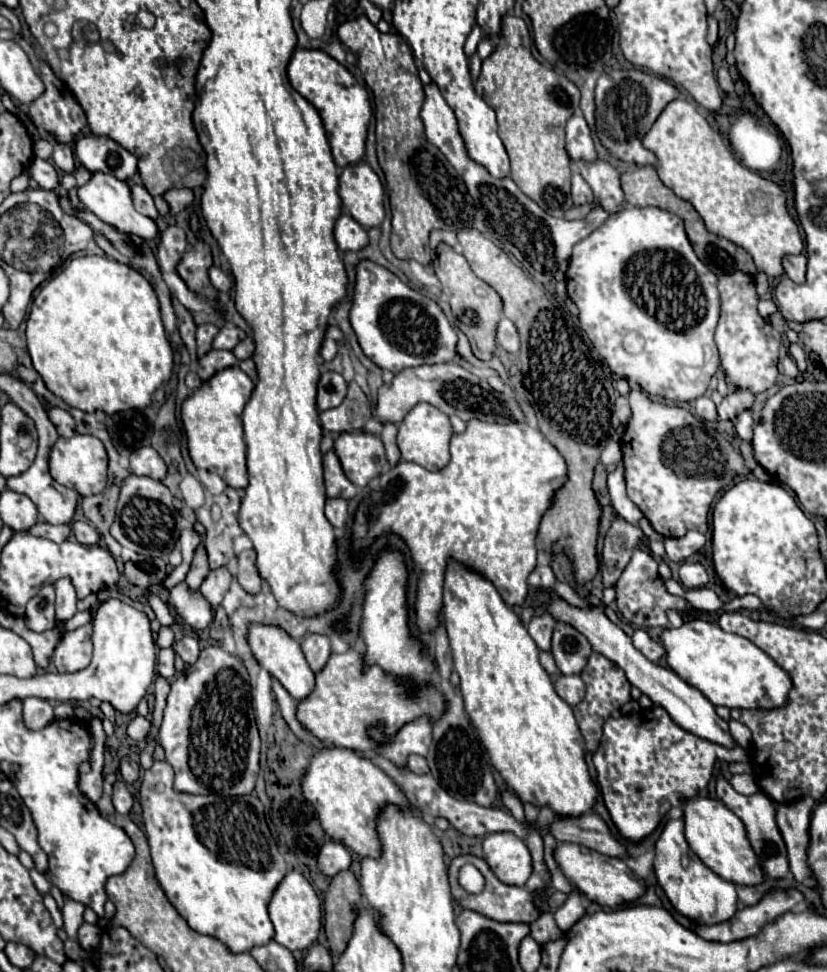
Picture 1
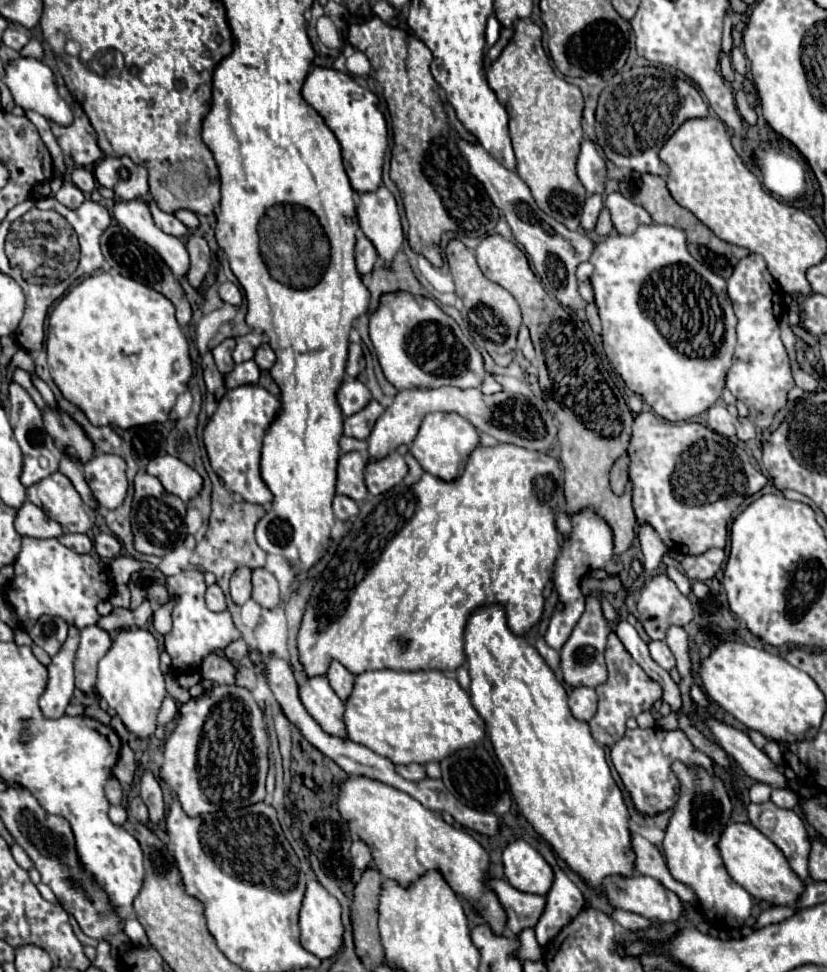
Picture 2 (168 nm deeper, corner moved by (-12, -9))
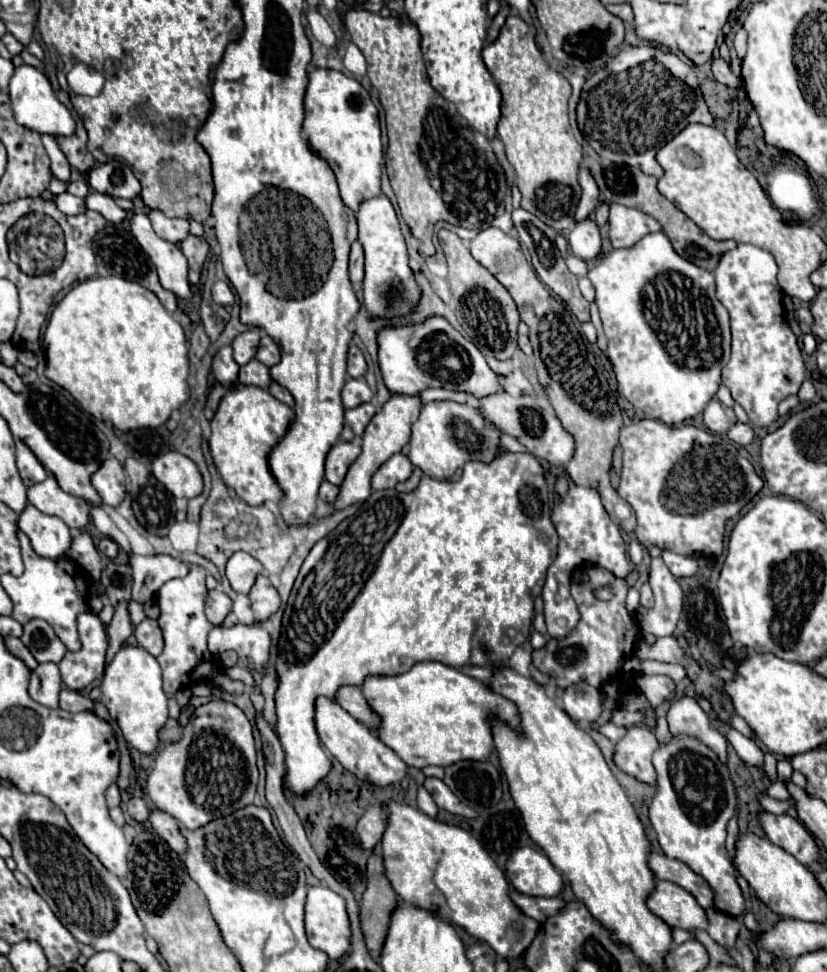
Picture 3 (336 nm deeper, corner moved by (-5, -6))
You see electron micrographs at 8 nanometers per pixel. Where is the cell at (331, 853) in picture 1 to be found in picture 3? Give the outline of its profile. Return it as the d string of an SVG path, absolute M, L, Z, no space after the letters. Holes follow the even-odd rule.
M381 804L371 806L361 820L357 822L357 836L359 836L359 848L373 850L375 844L381 840L381 834L385 830L385 812Z

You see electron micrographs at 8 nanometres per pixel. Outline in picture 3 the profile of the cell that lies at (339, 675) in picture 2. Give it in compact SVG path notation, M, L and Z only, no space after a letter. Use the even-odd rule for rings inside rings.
M357 686L339 688L339 692L335 692L335 700L341 708L345 708L353 718L363 722L365 726L373 728L379 724L379 718L369 710L369 706L367 706L367 702L365 702L365 698Z

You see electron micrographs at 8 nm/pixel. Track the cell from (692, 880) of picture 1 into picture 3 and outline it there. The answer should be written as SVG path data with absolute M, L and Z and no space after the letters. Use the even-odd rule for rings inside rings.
M657 718L655 734L659 738L661 748L653 754L653 766L657 770L657 794L649 806L649 820L657 834L659 846L665 856L685 862L695 874L699 874L709 884L715 896L717 910L729 916L741 916L743 914L743 892L735 880L735 870L725 850L725 836L727 836L725 826L735 810L735 792L733 792L729 770L719 762L717 754L709 750L707 746L703 746L699 740L681 736L681 734L679 736L671 734L665 718Z

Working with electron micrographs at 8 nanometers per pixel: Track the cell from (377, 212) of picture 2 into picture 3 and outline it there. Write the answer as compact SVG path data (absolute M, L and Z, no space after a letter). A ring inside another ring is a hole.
M385 194L363 200L357 210L357 226L359 226L359 242L365 250L365 280L363 294L365 306L373 316L403 316L409 314L419 300L419 286L413 278L413 272L407 264L407 248L403 234L399 230L399 220L393 210L393 204Z

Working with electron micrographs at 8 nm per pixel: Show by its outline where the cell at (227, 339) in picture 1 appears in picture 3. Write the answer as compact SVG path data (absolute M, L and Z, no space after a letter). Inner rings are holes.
M253 328L253 330L247 330L247 332L241 332L235 340L233 340L233 358L239 366L247 364L249 360L255 358L255 352L257 352L257 344L259 344L259 330Z

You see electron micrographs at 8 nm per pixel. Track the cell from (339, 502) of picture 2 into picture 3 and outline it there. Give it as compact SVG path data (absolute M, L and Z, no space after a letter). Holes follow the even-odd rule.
M323 480L321 488L319 488L319 498L321 498L321 502L333 504L333 502L337 500L337 496L339 496L339 486L335 486L335 484Z

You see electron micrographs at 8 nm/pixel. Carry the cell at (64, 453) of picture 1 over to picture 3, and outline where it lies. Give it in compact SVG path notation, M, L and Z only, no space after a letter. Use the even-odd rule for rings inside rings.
M107 458L99 470L91 476L91 484L101 496L103 504L119 506L127 488L125 488L125 470L115 458Z

